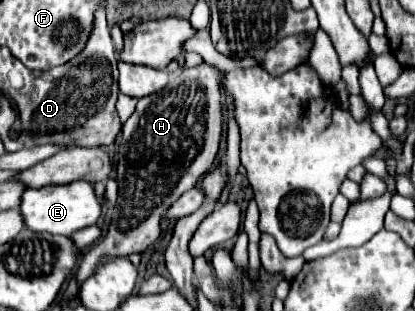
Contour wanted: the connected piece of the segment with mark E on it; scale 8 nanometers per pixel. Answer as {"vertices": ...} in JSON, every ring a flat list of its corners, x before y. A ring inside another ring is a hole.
{"vertices":[[73,181,67,185,47,185,41,189,27,189,21,195,19,211,21,211,21,217,29,231,71,237,75,231,97,223,97,219,101,215,101,205,95,197,91,183]]}

